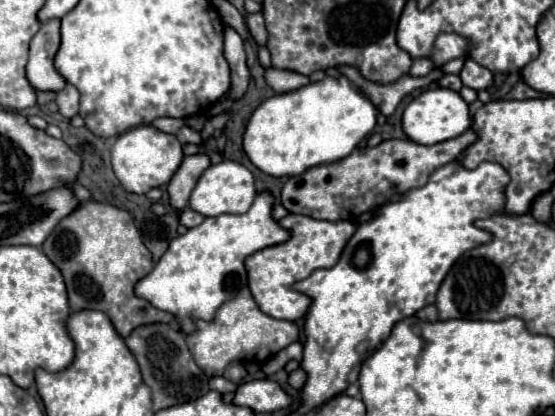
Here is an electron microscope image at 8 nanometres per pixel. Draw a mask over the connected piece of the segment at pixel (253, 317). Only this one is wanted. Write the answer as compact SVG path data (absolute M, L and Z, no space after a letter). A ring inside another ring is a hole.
M239 293L235 299L227 301L223 307L219 307L215 319L211 323L199 321L197 331L187 335L187 345L191 347L191 353L195 355L195 361L207 375L221 375L221 371L231 361L257 361L265 363L271 359L277 351L287 347L289 343L297 341L299 329L291 321L279 321L269 315L265 315L257 303L253 301L251 293Z

